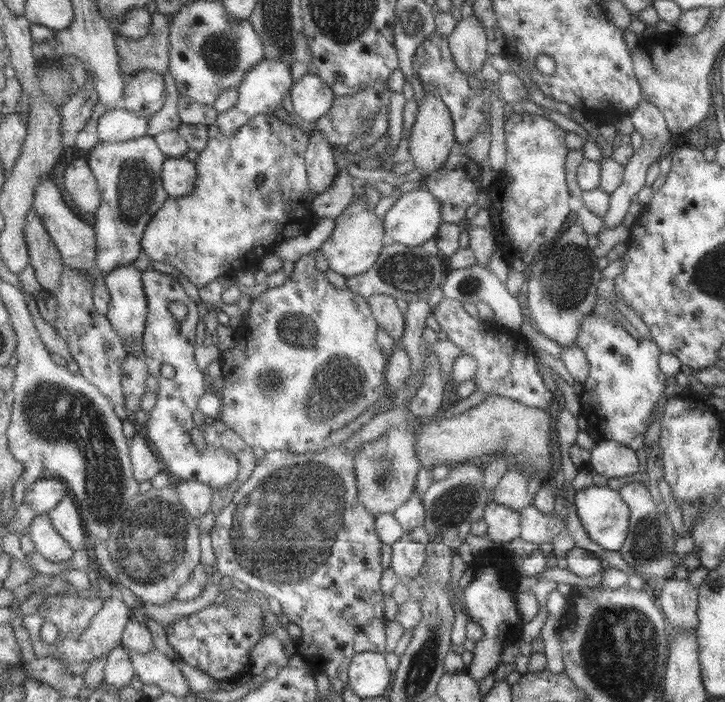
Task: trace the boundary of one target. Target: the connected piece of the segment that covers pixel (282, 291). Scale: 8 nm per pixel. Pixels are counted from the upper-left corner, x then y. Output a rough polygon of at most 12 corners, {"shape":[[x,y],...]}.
{"shape":[[313,253],[221,356],[221,418],[320,453],[389,396],[365,296]]}

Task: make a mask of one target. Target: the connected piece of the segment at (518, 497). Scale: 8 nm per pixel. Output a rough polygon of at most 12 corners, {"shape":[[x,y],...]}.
{"shape":[[516,466],[493,492],[519,511],[530,504],[528,478]]}

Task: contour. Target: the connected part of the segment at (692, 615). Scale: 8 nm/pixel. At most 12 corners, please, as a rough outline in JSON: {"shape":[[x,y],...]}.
{"shape":[[666,578],[658,605],[670,628],[699,625],[699,587]]}

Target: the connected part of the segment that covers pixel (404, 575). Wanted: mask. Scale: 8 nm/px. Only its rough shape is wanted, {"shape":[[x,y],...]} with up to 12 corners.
{"shape":[[407,532],[395,545],[392,568],[400,582],[421,579],[427,544]]}

